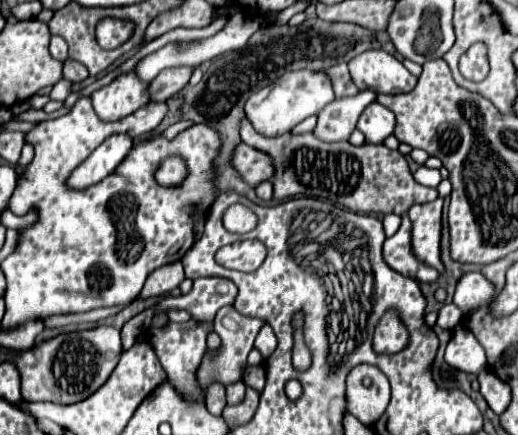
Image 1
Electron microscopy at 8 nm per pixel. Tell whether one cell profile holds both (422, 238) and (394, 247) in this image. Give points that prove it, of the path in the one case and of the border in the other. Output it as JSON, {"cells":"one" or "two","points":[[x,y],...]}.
{"cells":"two","points":[[408,214],[412,222],[412,247],[416,257],[441,272]]}

